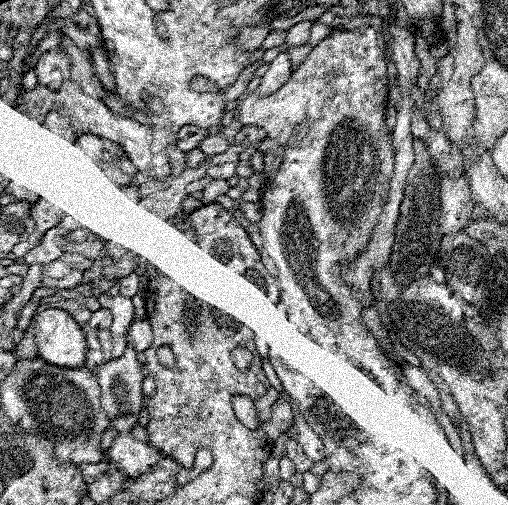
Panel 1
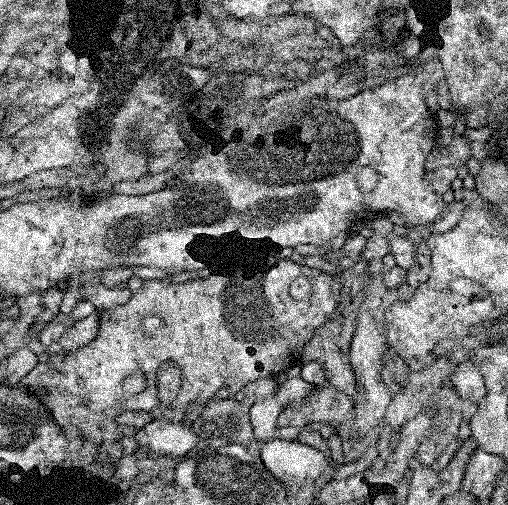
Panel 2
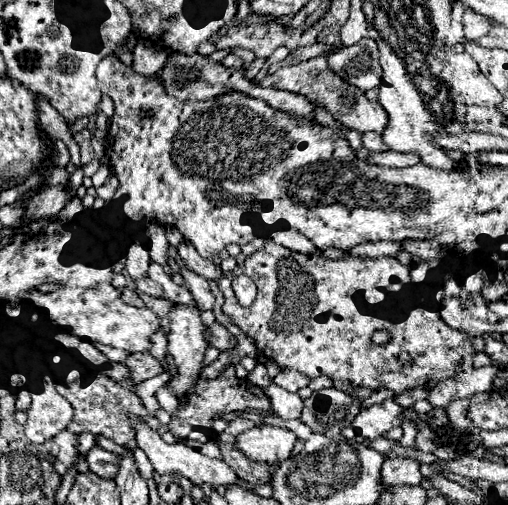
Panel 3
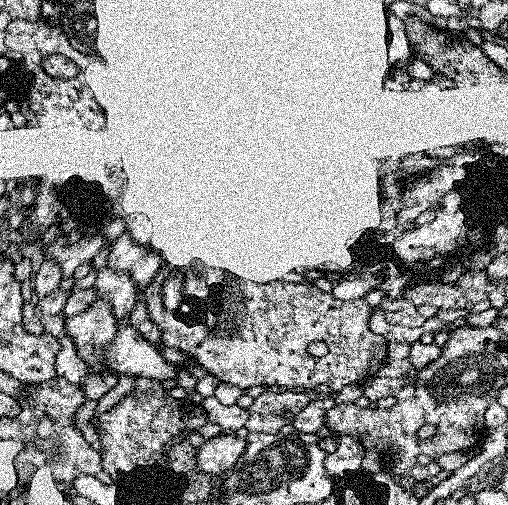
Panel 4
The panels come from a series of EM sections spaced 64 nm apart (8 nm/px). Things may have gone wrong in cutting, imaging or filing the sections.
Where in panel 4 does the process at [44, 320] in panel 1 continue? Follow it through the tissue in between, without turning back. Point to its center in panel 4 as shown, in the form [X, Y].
[217, 456]

